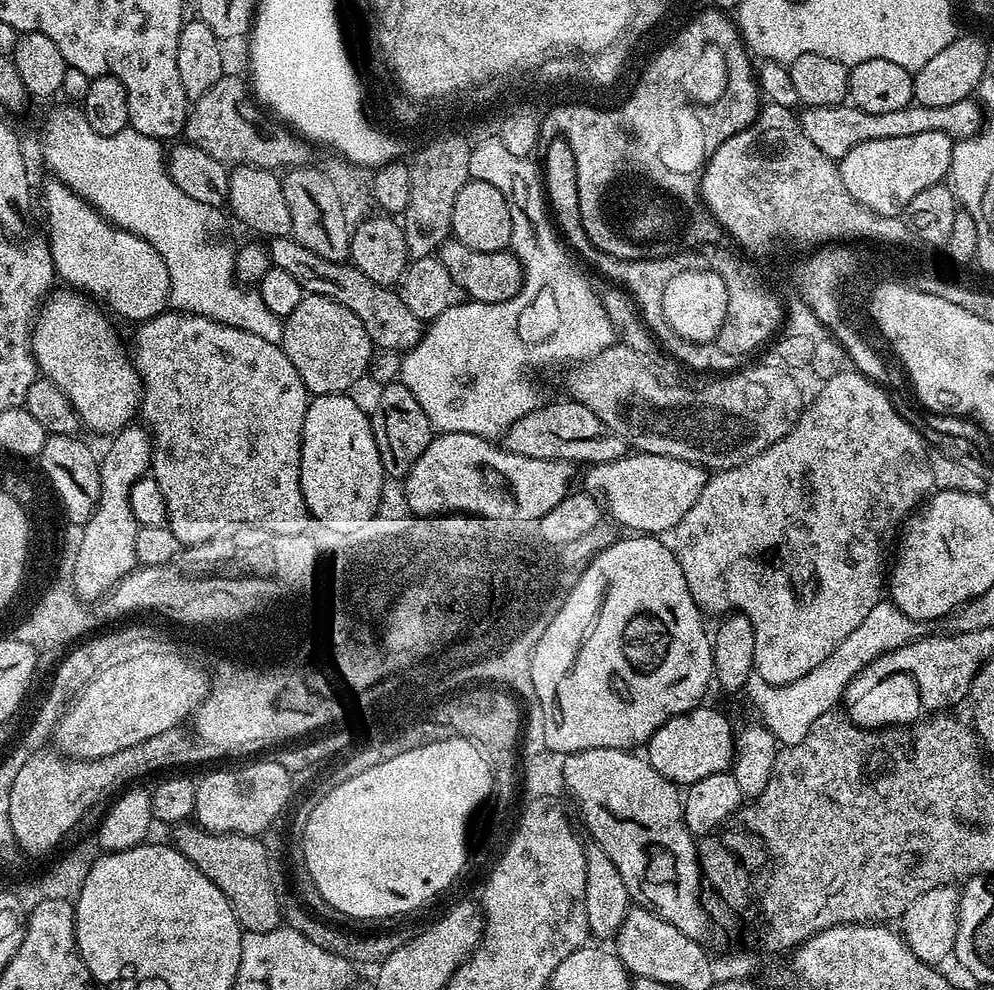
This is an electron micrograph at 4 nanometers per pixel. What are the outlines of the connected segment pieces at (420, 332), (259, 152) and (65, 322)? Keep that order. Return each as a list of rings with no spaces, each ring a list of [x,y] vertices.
[[[291,235],[273,236],[267,241],[266,247],[273,265],[293,276],[305,293],[324,295],[346,306],[347,310],[352,310],[377,349],[403,354],[424,336],[425,321],[413,315],[401,293],[389,285],[370,282],[370,278],[366,278],[366,274],[362,274],[362,270],[358,270],[355,264],[330,262],[314,254],[314,250],[306,250],[306,246],[299,244]]]
[[[228,72],[206,94],[195,99],[185,124],[184,136],[211,157],[232,166],[256,165],[268,171],[301,167],[305,163],[303,139],[294,132],[284,136],[286,128],[272,126],[268,116],[260,120],[263,112],[251,94],[249,83]]]
[[[68,286],[57,287],[44,297],[34,317],[32,353],[39,375],[54,382],[70,398],[85,429],[115,434],[137,419],[142,385],[133,357],[107,315],[85,293]]]

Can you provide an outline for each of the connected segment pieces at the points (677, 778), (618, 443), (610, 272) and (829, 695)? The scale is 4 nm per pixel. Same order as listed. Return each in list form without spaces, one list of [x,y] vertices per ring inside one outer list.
[[[697,706],[680,716],[670,718],[650,739],[646,745],[646,758],[667,780],[677,786],[687,786],[702,778],[710,778],[710,774],[727,772],[732,767],[732,758],[736,755],[736,737],[734,727],[716,708]]]
[[[571,398],[560,400],[557,404],[541,403],[530,414],[518,418],[518,422],[514,422],[504,433],[502,444],[508,451],[519,456],[566,460],[573,466],[605,464],[620,459],[626,452],[621,436],[614,434],[610,426],[606,426],[606,422],[602,422],[587,404]]]
[[[555,138],[548,144],[544,152],[544,164],[542,162],[543,188],[547,197],[547,207],[554,217],[555,227],[562,237],[563,243],[577,257],[584,256],[584,260],[596,272],[601,272],[608,280],[613,280],[613,285],[624,289],[639,307],[639,311],[646,317],[646,324],[661,345],[668,344],[668,352],[676,360],[685,364],[685,369],[696,374],[727,374],[733,371],[733,357],[722,354],[714,342],[706,344],[693,344],[675,335],[667,320],[664,319],[662,310],[662,294],[666,282],[670,282],[671,274],[668,273],[668,264],[660,268],[660,264],[654,264],[650,258],[638,260],[623,260],[617,256],[611,256],[605,252],[599,252],[586,238],[586,230],[582,230],[582,214],[578,210],[578,166],[574,166],[574,150],[563,138]]]
[[[881,602],[874,606],[874,610],[870,610],[870,614],[866,614],[866,618],[862,618],[860,625],[846,637],[846,642],[840,643],[838,650],[834,650],[826,662],[810,670],[810,674],[789,684],[771,684],[766,682],[766,678],[753,674],[748,679],[746,696],[752,699],[753,706],[760,711],[759,719],[765,728],[771,730],[776,741],[784,746],[797,744],[806,738],[817,718],[822,718],[822,714],[833,711],[839,705],[836,703],[841,703],[848,683],[867,664],[877,660],[883,652],[892,652],[906,646],[911,640],[919,640],[925,632],[925,625],[921,621],[911,620],[891,602]]]

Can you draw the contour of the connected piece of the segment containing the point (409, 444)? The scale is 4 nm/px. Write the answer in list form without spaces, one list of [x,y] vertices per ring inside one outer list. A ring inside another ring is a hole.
[[[395,382],[383,385],[378,408],[371,414],[370,419],[385,477],[407,477],[414,462],[418,462],[422,450],[426,450],[426,446],[430,446],[434,435],[432,424],[426,418],[426,410],[422,410],[422,406],[418,406],[418,398],[414,398],[414,394],[410,394],[406,385]]]

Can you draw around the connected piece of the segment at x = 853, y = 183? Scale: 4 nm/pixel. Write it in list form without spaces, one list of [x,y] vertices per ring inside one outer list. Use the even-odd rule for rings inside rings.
[[[941,132],[910,134],[910,138],[878,138],[874,142],[862,142],[862,146],[854,146],[854,150],[841,158],[838,165],[845,188],[857,204],[878,215],[899,217],[914,194],[926,190],[926,186],[941,183],[949,175],[953,143],[950,137]]]

